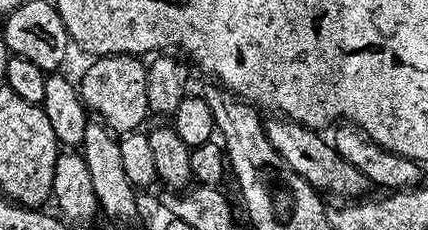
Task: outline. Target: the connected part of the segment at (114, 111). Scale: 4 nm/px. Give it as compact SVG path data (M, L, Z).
M105 55L93 58L91 62L84 76L78 79L80 99L85 107L113 133L127 133L143 128L144 118L150 115L145 60L134 55Z

